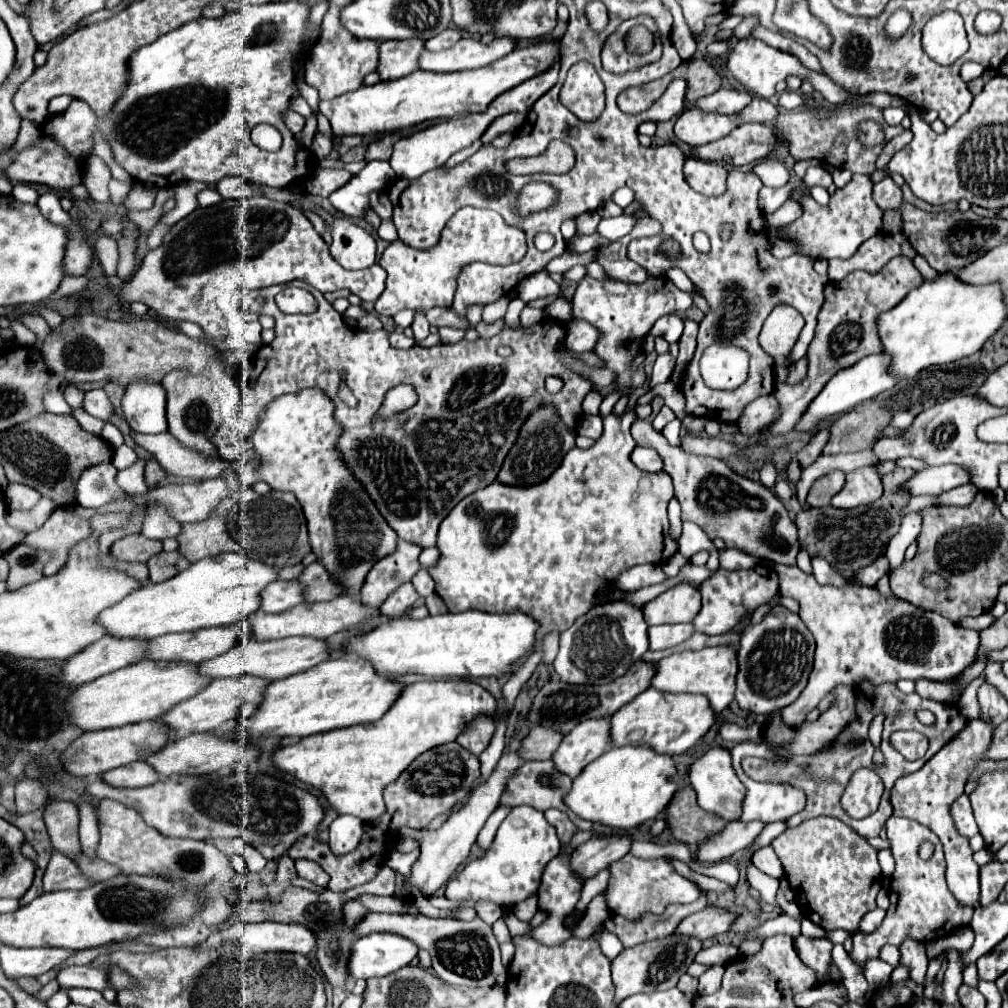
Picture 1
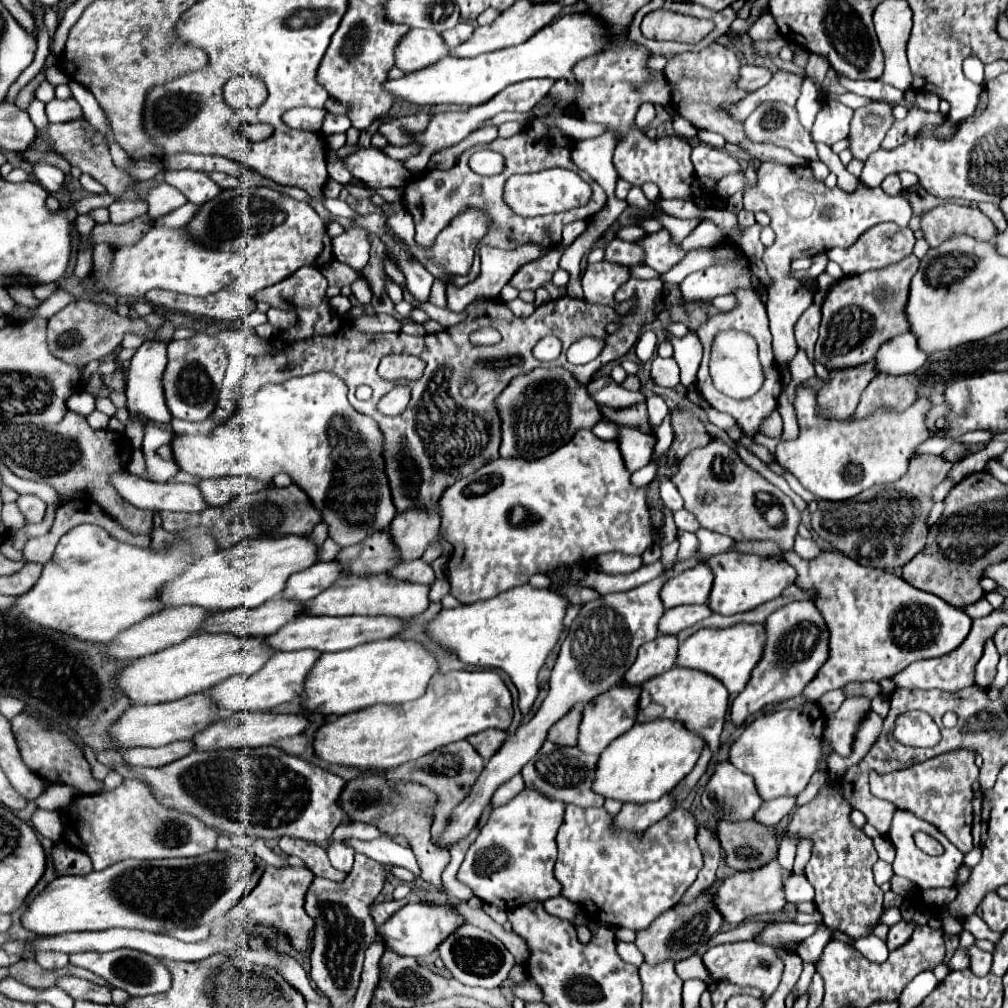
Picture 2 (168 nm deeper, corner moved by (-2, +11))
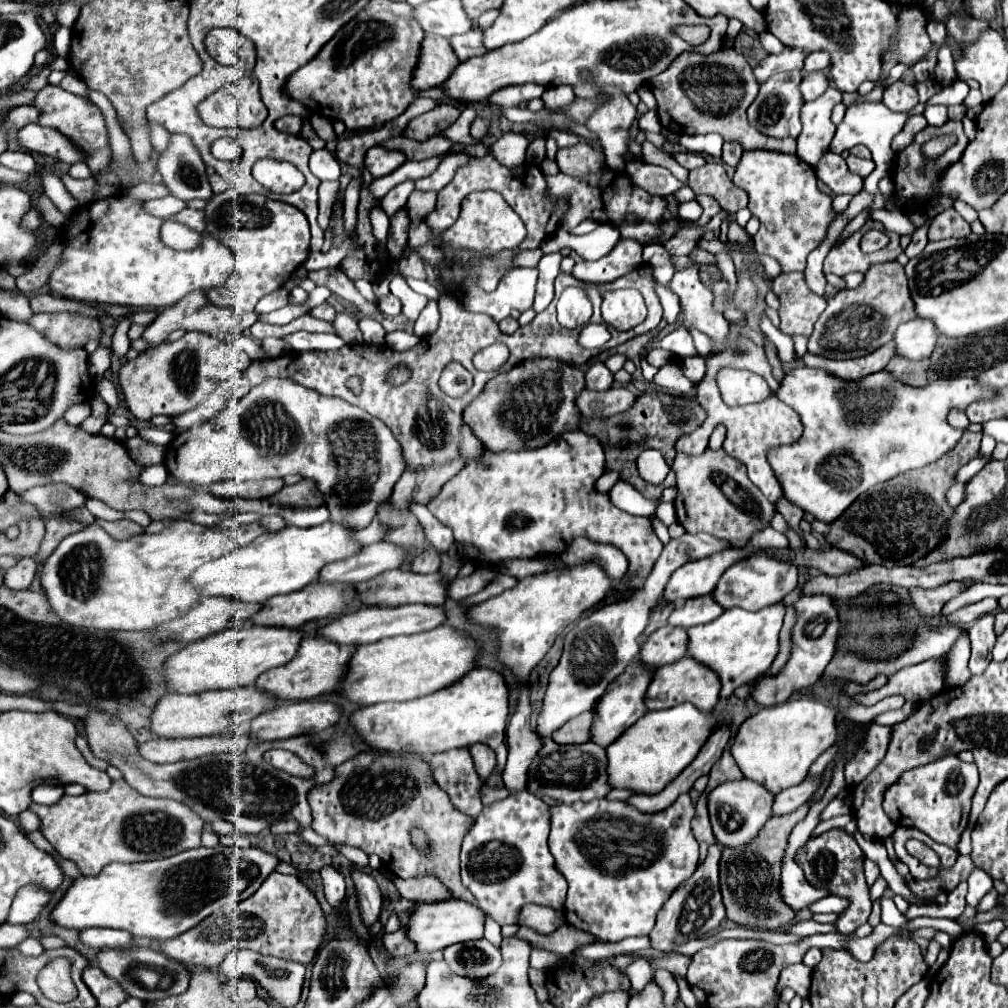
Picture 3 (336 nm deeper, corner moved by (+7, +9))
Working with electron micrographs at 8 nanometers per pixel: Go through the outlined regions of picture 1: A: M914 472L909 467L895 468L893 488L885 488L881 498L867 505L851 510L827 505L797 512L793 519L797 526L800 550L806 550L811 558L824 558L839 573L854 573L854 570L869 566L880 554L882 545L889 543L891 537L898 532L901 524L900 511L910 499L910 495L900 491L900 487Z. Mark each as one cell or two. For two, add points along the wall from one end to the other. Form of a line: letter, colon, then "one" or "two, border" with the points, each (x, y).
A: one

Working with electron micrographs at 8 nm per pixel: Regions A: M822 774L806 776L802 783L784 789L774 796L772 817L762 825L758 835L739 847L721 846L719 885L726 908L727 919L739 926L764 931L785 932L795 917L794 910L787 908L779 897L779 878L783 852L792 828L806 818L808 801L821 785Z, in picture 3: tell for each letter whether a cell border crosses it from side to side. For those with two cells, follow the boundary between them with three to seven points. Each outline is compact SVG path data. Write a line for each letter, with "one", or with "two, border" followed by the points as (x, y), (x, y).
A: two, border (807, 803), (798, 806), (788, 814), (772, 816)

